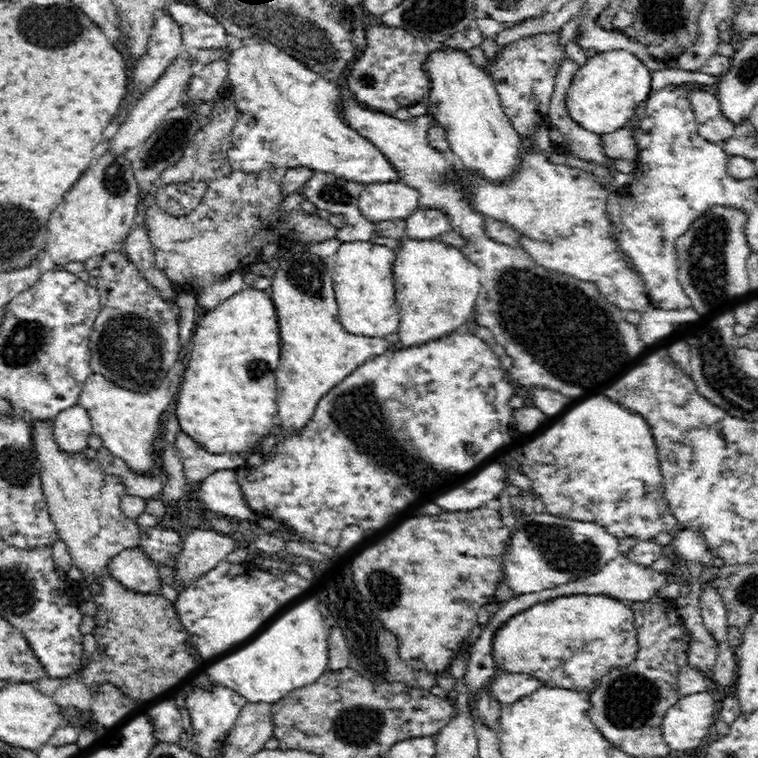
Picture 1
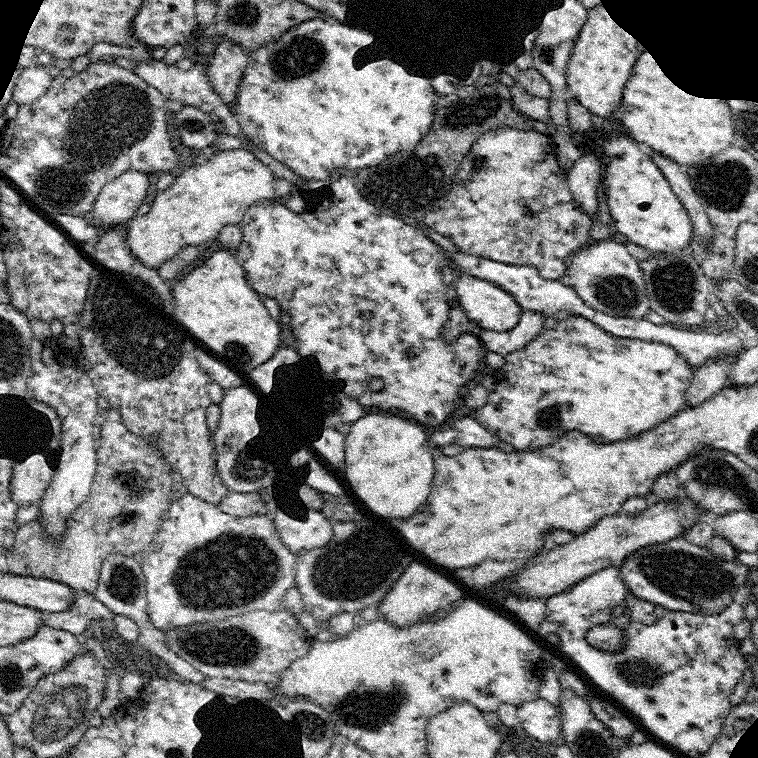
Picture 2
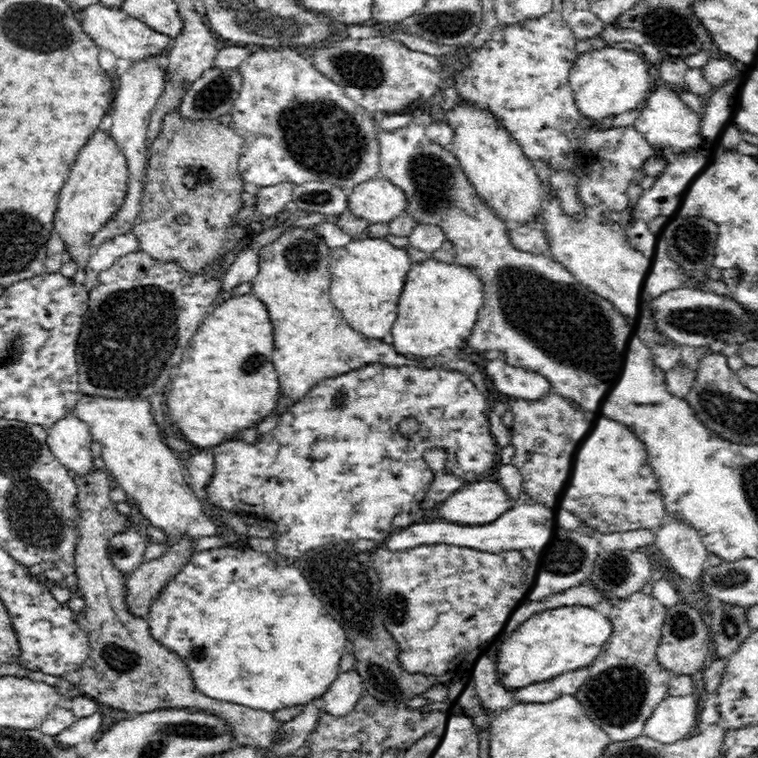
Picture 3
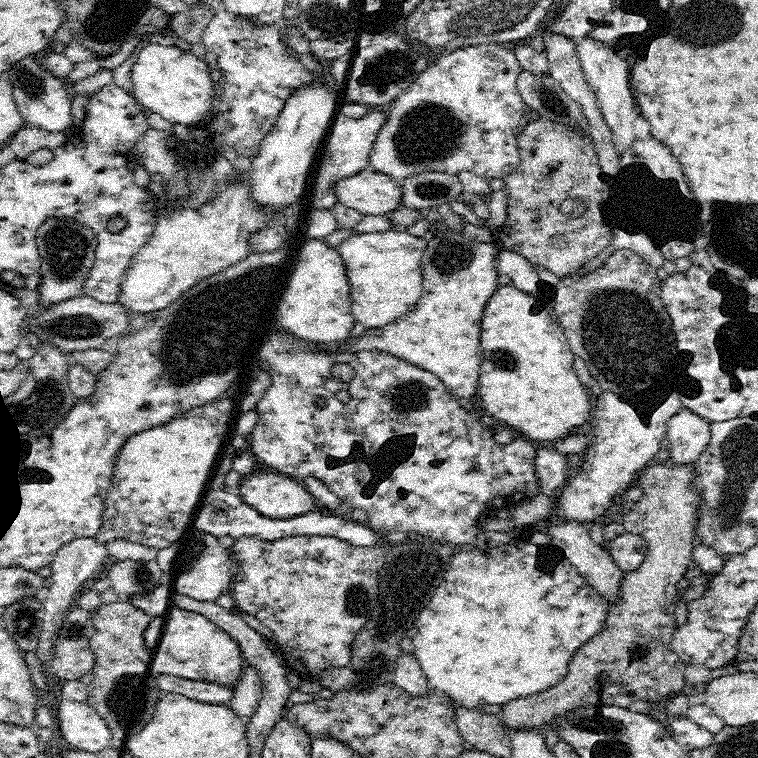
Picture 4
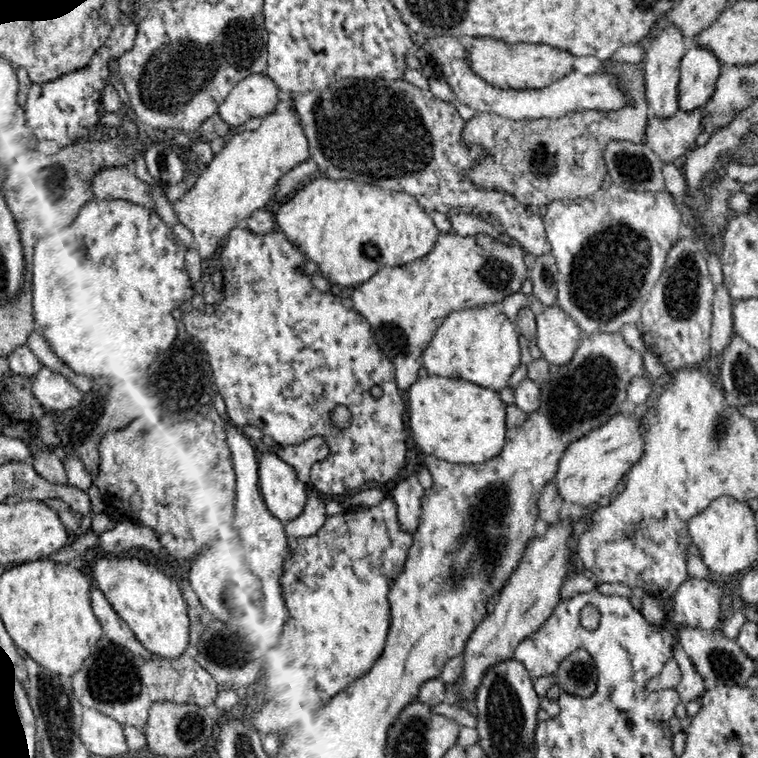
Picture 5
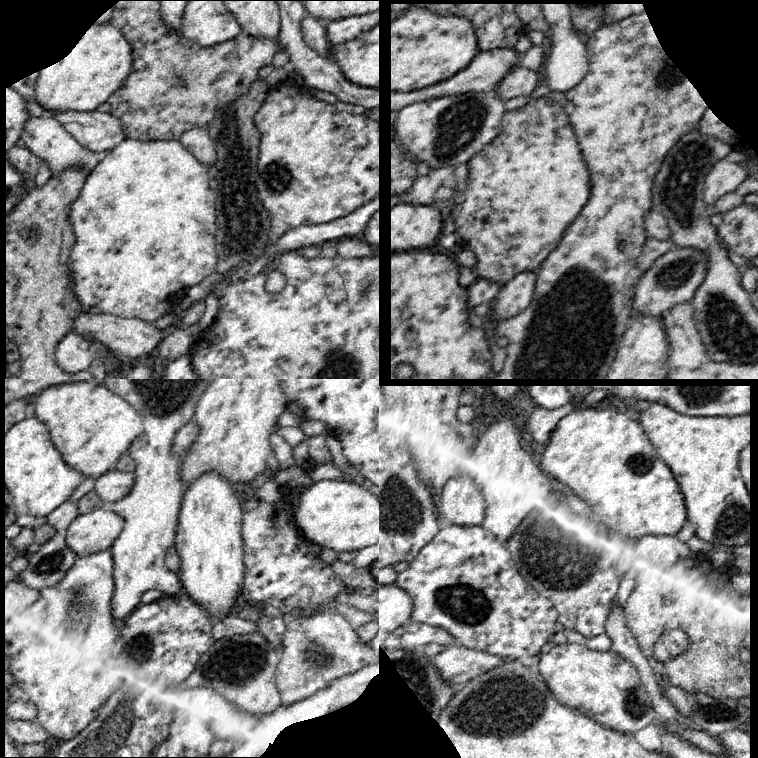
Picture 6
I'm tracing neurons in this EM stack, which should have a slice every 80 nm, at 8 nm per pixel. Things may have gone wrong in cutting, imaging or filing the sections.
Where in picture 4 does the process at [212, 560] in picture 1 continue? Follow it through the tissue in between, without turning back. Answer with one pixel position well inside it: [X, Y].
[572, 540]

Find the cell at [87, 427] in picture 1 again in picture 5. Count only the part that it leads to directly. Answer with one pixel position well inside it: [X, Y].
[256, 95]

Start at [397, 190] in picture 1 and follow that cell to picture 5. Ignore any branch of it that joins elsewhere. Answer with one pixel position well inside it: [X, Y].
[558, 335]

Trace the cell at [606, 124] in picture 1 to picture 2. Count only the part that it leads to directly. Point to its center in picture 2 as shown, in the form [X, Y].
[458, 737]

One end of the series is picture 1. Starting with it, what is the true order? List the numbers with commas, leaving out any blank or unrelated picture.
1, 6, 4, 3, 5, 2

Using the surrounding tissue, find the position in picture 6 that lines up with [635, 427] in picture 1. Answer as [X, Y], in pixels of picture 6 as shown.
[582, 193]

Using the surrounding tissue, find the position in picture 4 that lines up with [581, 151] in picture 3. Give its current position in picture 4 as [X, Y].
[202, 150]

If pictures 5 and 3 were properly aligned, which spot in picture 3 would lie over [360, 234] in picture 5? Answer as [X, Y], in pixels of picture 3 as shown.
[231, 371]

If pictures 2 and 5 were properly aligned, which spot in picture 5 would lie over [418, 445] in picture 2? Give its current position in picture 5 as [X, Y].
[425, 444]

